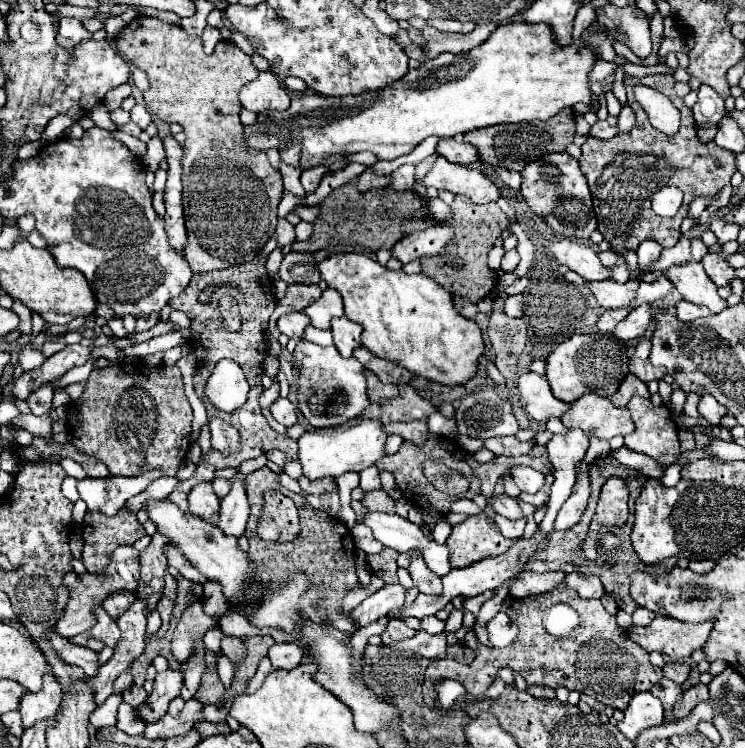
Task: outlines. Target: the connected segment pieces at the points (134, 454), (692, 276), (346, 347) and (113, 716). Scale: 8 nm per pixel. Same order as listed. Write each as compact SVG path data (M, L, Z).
M139 361L93 369L85 391L69 409L71 417L67 415L67 423L73 433L73 445L105 461L115 475L137 477L153 469L175 475L187 457L193 411L185 399L177 365L149 367Z
M691 261L685 265L675 265L665 271L665 277L677 287L677 291L681 291L685 301L703 305L713 315L729 307L727 301L717 295L717 285L705 275L701 263Z
M339 317L331 321L331 331L335 339L335 347L343 357L351 357L353 349L361 345L361 325L353 323L347 317Z
M113 693L111 699L103 701L93 713L91 713L91 725L93 729L99 729L99 727L109 727L109 725L115 725L117 723L117 707L121 705L121 693Z

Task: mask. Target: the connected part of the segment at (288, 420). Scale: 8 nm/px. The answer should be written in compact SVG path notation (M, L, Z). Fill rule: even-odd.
M279 397L279 399L269 407L269 411L271 411L271 415L273 415L279 423L283 423L285 427L291 427L291 425L295 425L295 423L297 423L295 405L293 405L289 399Z

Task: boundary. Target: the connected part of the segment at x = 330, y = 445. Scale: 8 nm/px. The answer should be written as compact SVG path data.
M363 419L359 425L349 427L327 427L323 431L307 431L297 439L299 451L297 461L303 467L303 475L311 481L319 477L339 477L347 471L363 471L377 463L377 459L383 457L383 445L387 435L381 431L379 421Z

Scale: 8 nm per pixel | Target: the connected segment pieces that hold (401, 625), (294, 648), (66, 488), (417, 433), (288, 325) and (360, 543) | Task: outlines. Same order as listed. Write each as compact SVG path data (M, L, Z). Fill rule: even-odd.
M391 619L389 625L387 625L387 629L383 631L381 639L383 639L385 645L393 645L393 643L397 643L397 641L401 641L401 639L409 639L409 637L413 637L413 635L415 635L415 631L409 629L409 627L405 625L405 621L401 621L401 619Z
M283 643L283 645L273 645L269 649L269 659L273 669L293 669L303 661L303 649L299 649L299 645L293 643Z
M65 477L63 479L63 493L65 497L69 497L73 503L79 499L79 493L77 493L77 479L73 477Z
M413 421L413 423L387 423L383 429L385 429L387 435L401 435L405 441L411 441L415 445L423 445L427 441L427 433L429 433L429 427L421 425L419 421Z
M289 313L289 315L283 315L279 319L279 331L287 337L297 337L297 339L303 339L303 333L305 333L305 327L309 325L309 317L305 313Z
M355 525L351 529L351 535L353 535L353 541L357 547L361 547L365 553L379 553L383 549L383 545L373 537L371 529L367 525Z

